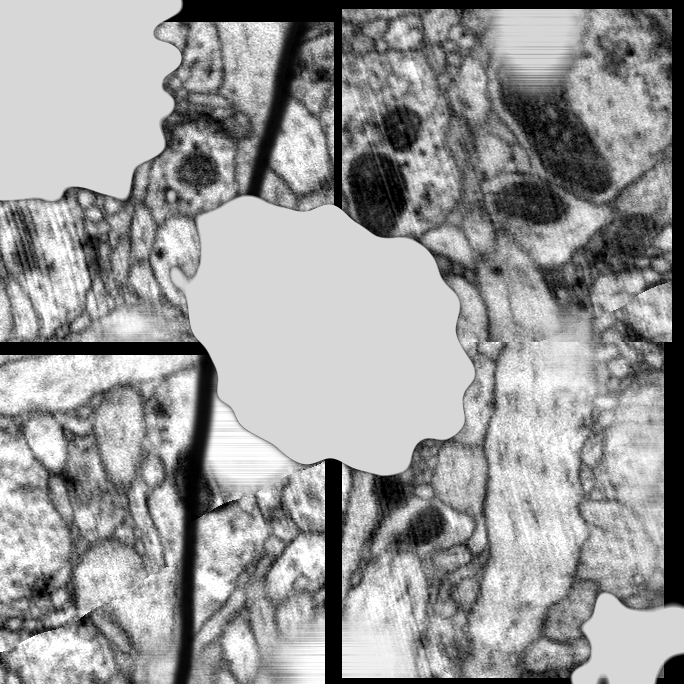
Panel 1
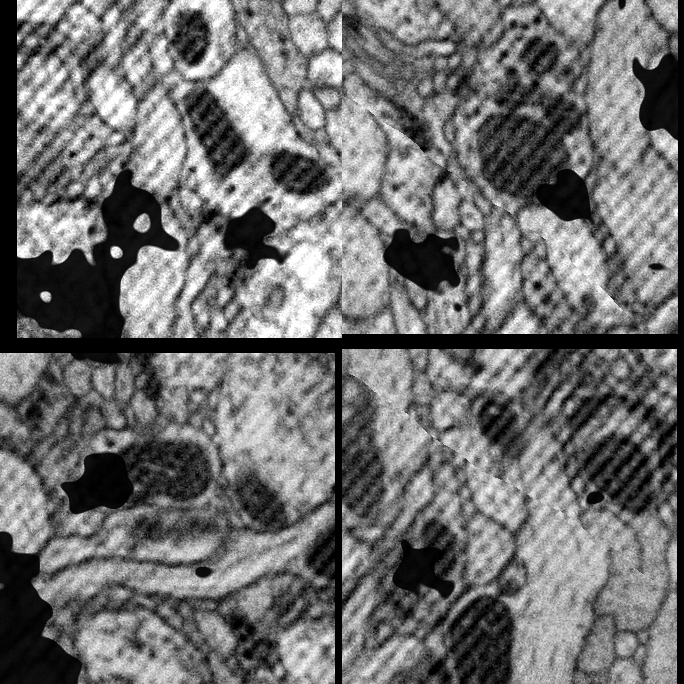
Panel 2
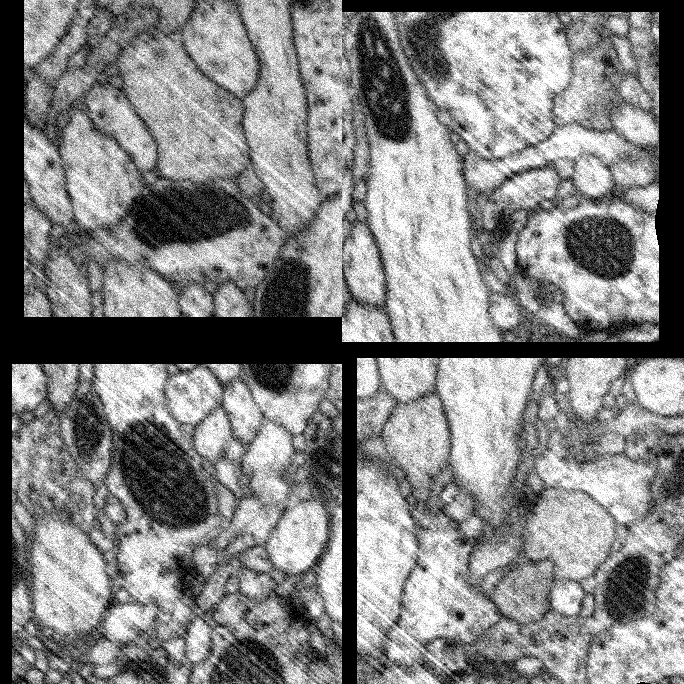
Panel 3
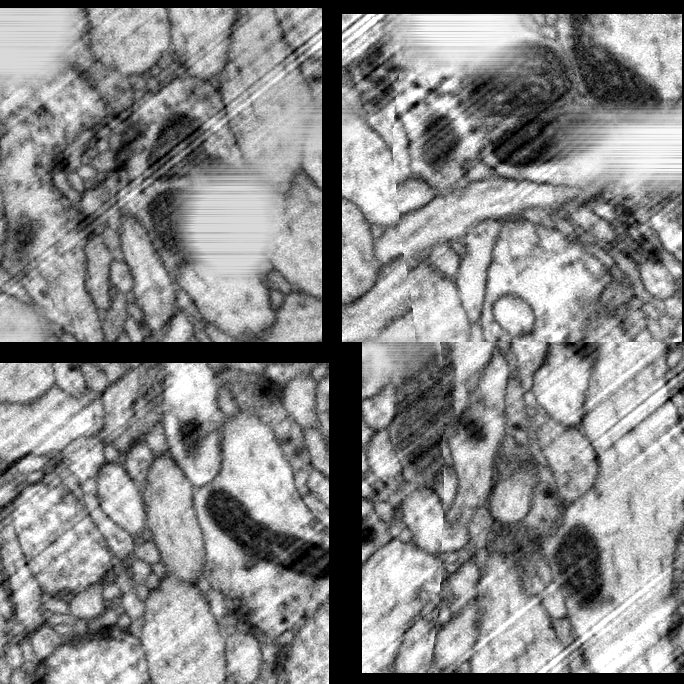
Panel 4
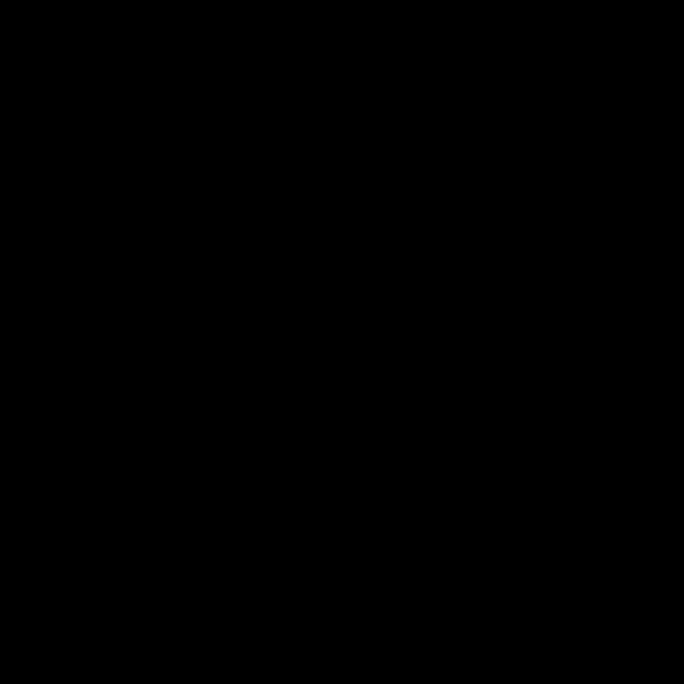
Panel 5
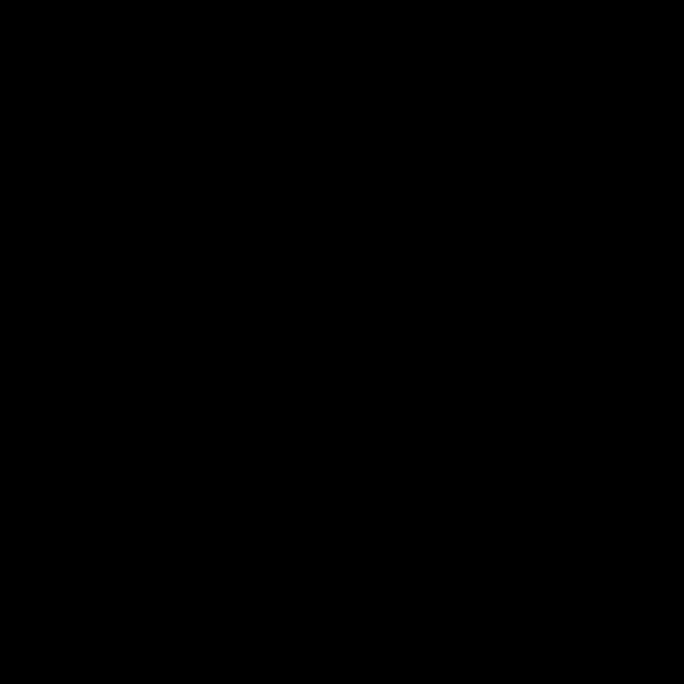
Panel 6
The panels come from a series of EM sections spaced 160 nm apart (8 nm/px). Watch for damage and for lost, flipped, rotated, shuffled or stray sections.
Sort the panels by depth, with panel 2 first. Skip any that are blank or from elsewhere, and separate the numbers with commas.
2, 4, 1, 3

